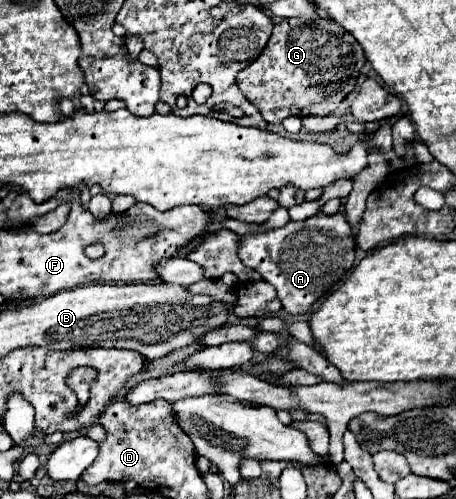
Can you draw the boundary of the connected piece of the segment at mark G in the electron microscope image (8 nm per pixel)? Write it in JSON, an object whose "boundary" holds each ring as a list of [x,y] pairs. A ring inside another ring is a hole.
{"boundary":[[[317,18],[289,24],[283,20],[275,24],[261,56],[237,74],[237,86],[271,124],[281,124],[287,116],[329,116],[355,90],[365,62],[361,44],[337,22]]]}

